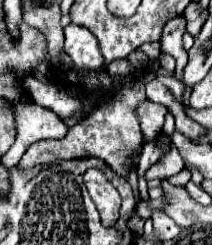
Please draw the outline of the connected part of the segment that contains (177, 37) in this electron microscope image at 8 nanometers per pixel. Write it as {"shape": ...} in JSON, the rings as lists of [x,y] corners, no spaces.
{"shape":[[[177,16],[177,18],[171,18],[171,22],[165,24],[161,40],[159,40],[161,52],[167,52],[167,54],[175,56],[175,60],[177,60],[177,70],[175,72],[177,72],[179,80],[181,80],[179,70],[183,70],[183,66],[187,62],[187,52],[183,50],[183,40],[181,40],[183,32],[185,32],[185,18]]]}

